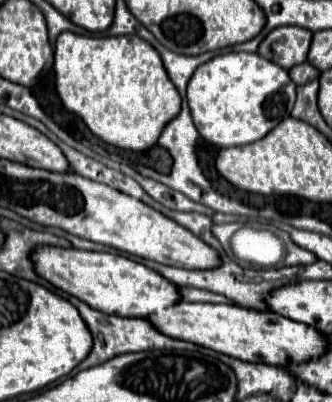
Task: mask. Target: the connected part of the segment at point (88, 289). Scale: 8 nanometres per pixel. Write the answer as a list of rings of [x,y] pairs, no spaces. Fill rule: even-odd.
[[[42,245],[32,251],[32,263],[34,271],[56,289],[74,295],[80,301],[88,303],[92,309],[108,315],[146,317],[180,301],[180,297],[176,297],[176,285],[164,281],[160,273],[148,269],[146,265],[116,253]]]

